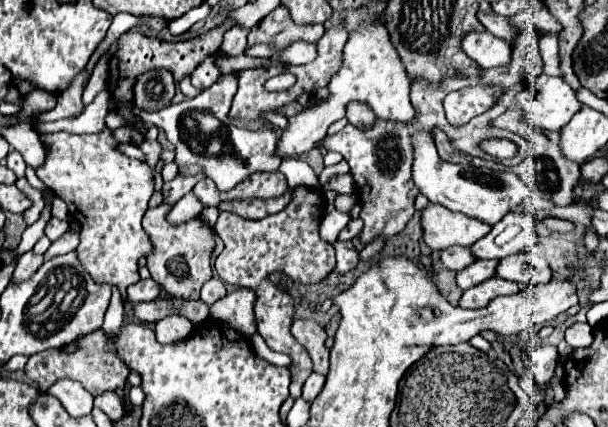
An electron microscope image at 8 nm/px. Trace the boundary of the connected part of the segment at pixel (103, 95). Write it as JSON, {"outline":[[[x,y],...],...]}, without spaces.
{"outline":[[[102,90],[78,118],[66,118],[54,122],[37,122],[36,129],[41,133],[55,133],[59,131],[70,134],[88,134],[88,132],[100,132],[106,128],[106,100],[108,92]]]}

